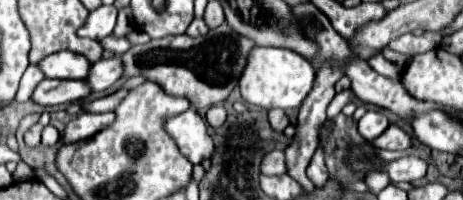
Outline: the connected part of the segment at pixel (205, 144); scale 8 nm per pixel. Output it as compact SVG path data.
M186 110L178 116L164 120L164 130L174 138L178 150L192 162L200 164L204 158L210 158L214 142L206 132L206 126L198 112Z

